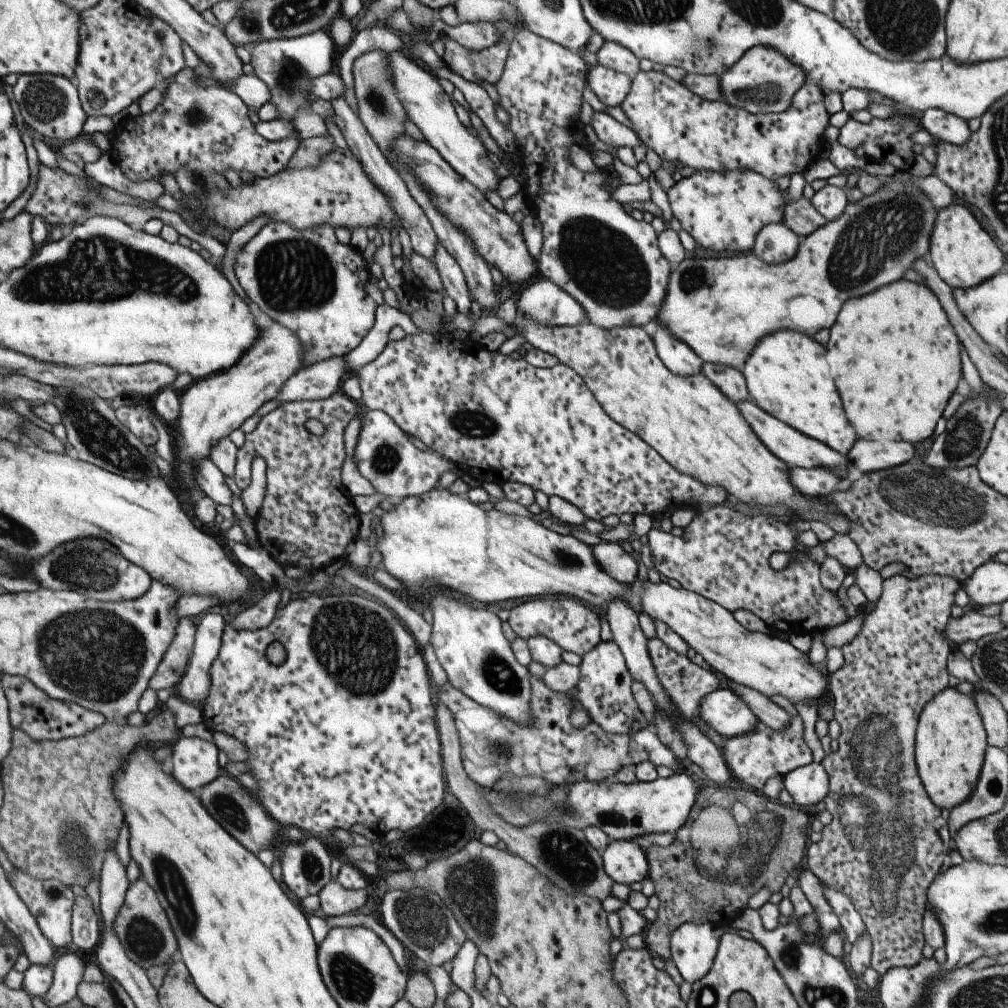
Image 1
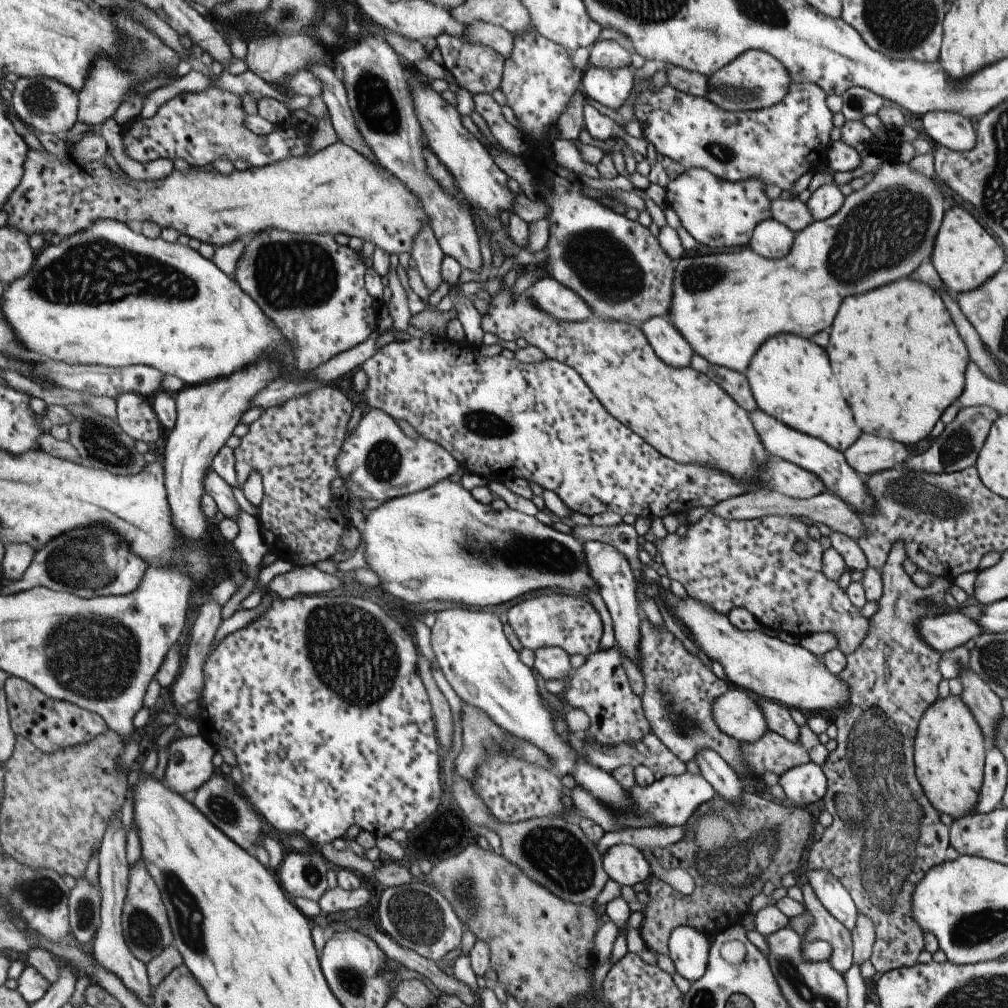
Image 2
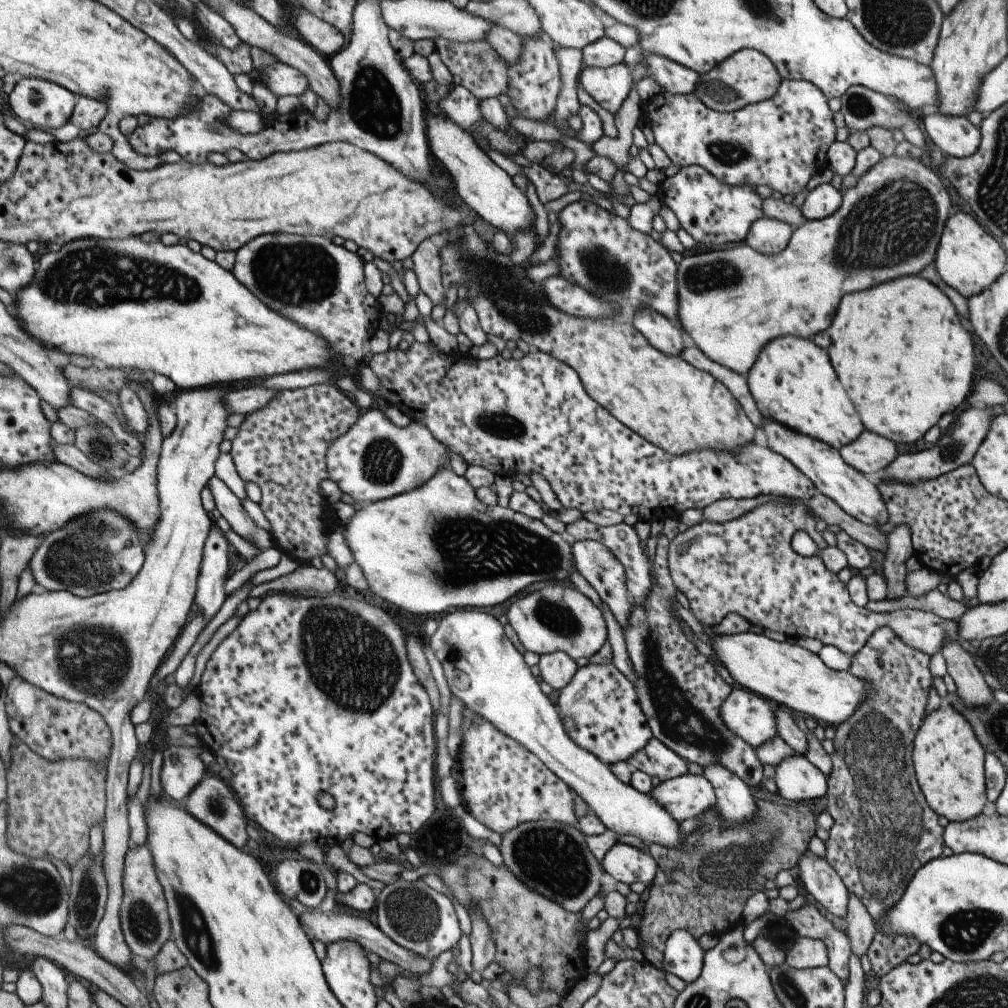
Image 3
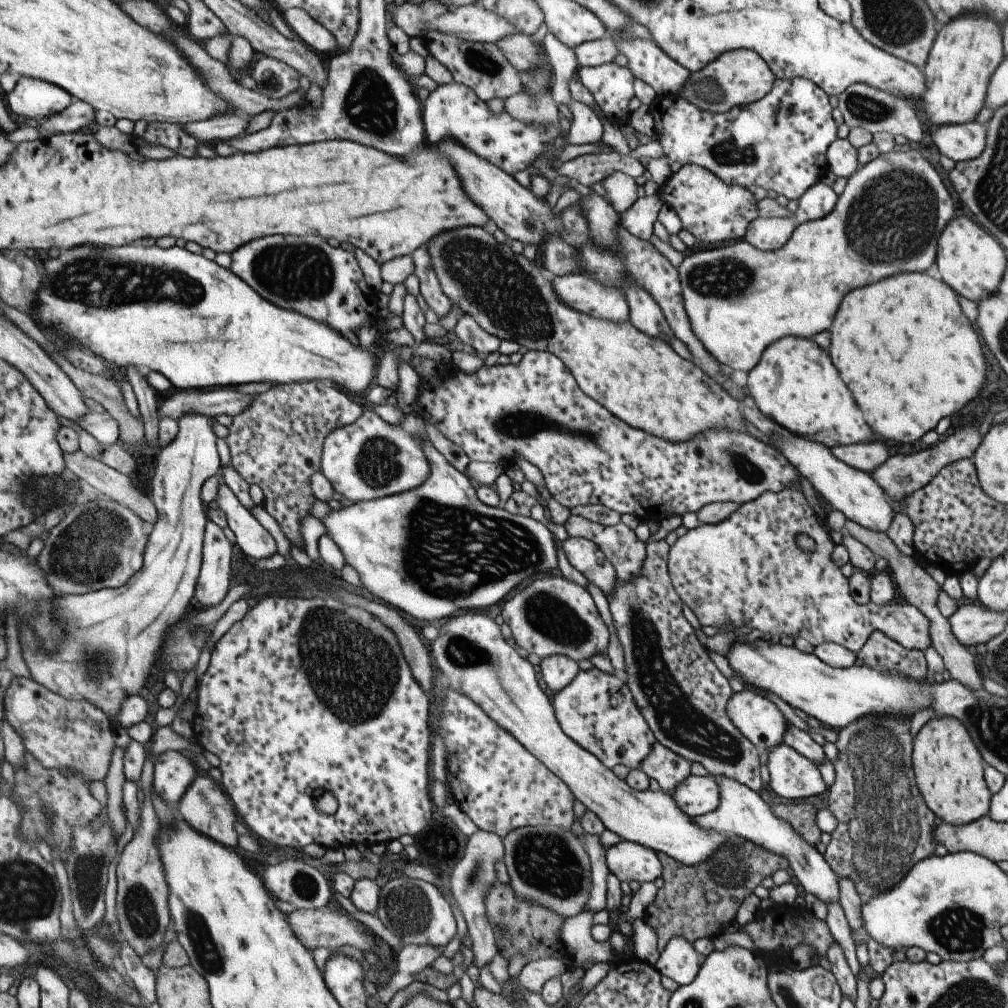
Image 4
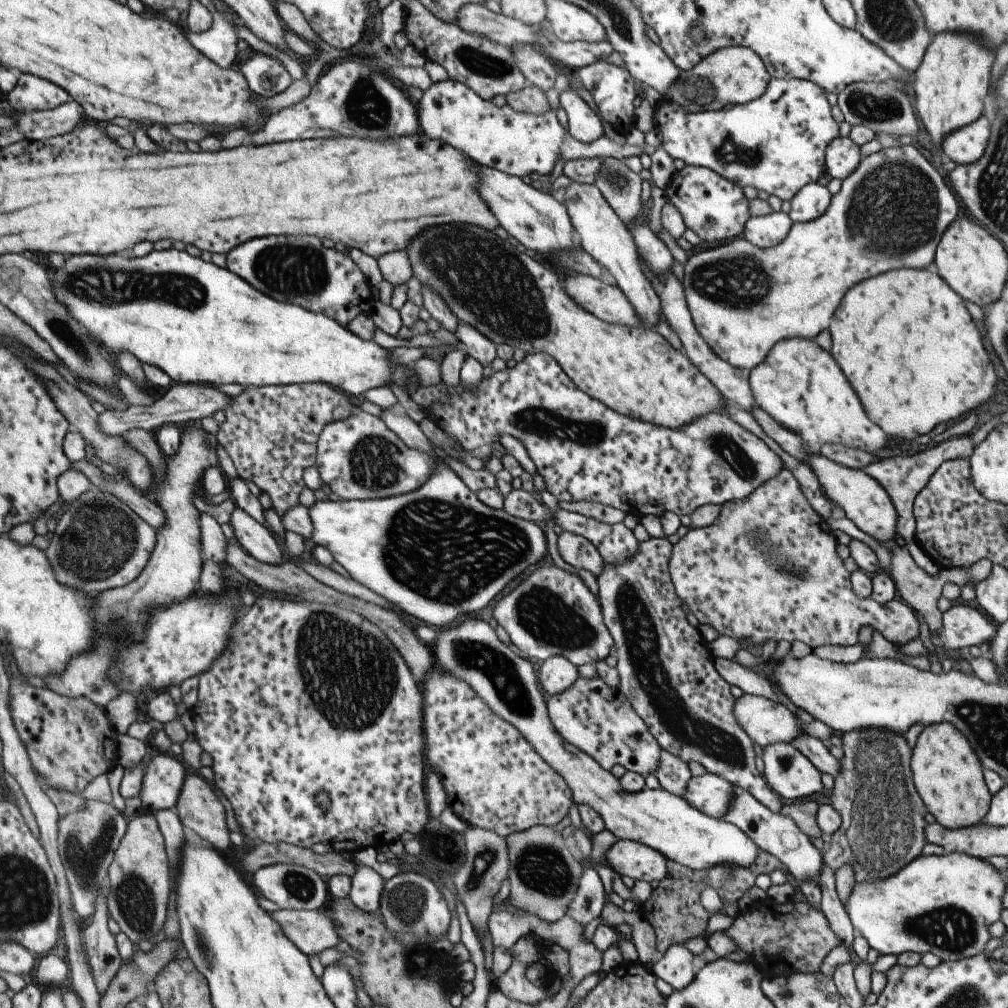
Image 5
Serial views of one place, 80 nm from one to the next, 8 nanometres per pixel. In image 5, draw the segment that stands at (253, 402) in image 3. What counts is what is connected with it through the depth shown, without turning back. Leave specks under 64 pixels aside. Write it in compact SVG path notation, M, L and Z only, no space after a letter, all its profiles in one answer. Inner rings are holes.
M172 384L167 392L155 402L150 402L148 406L129 406L124 411L111 411L105 409L98 414L96 425L100 431L108 437L121 435L131 429L143 429L154 433L159 426L167 423L175 423L178 426L189 420L198 422L205 416L215 414L217 410L223 410L230 402L231 397L224 392L218 391L213 385L194 385L194 384Z

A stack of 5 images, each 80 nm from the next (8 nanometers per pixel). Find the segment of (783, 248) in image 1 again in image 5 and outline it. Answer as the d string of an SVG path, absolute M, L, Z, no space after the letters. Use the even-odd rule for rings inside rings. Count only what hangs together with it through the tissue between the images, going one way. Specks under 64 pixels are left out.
M771 212L760 217L749 217L744 224L741 237L759 248L779 244L793 224L788 214Z

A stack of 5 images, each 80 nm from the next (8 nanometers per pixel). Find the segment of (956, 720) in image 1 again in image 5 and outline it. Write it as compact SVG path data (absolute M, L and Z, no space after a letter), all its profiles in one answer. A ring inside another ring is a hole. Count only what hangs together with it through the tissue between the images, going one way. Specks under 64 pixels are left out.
M950 722L925 725L911 749L910 771L915 790L936 822L946 829L981 823L992 794L985 784L983 768L963 734Z

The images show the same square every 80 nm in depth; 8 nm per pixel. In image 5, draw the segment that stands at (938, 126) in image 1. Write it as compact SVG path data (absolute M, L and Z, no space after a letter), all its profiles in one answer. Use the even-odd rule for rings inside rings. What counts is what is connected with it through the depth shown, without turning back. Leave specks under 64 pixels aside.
M980 115L971 124L952 130L940 142L940 150L956 165L968 165L981 158L989 138L989 122Z

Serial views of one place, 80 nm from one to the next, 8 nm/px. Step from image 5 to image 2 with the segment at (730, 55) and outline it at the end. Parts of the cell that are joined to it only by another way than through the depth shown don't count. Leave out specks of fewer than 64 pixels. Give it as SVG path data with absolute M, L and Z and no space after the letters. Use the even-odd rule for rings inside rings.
M749 49L708 77L705 98L723 110L756 111L778 105L791 82L787 69L775 57L764 50Z

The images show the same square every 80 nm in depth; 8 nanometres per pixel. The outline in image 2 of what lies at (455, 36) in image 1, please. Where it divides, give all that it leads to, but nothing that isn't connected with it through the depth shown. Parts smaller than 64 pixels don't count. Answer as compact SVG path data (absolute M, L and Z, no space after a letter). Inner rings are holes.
M473 21L464 26L460 40L493 49L506 59L512 47L512 38L513 34L508 33L501 26L483 21Z

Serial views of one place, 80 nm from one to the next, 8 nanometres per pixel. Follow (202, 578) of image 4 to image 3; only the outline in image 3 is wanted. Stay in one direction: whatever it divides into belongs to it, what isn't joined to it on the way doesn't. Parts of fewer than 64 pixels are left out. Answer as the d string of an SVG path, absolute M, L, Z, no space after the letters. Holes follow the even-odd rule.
M211 527L202 548L194 602L205 626L217 614L227 596L223 590L228 568L227 543L224 533Z

